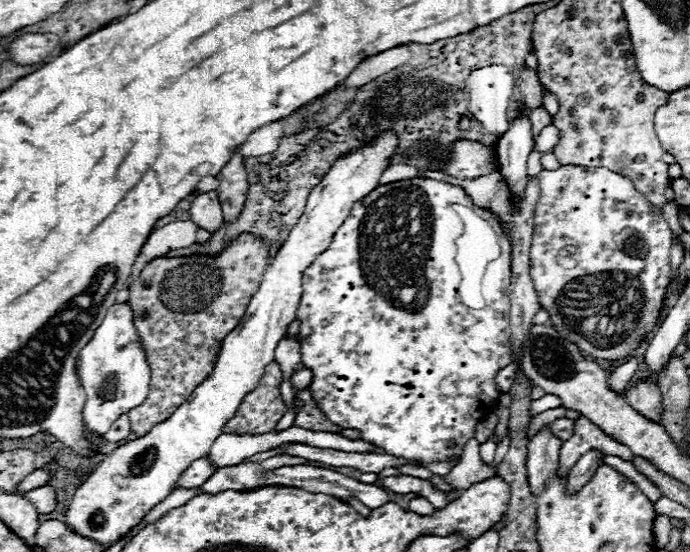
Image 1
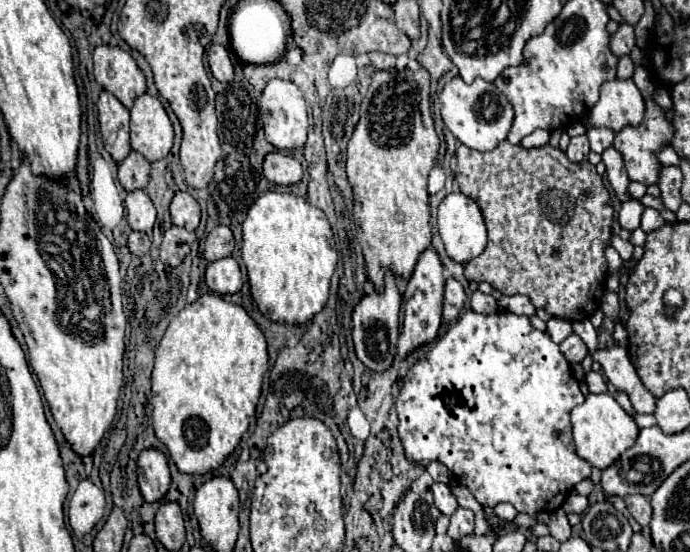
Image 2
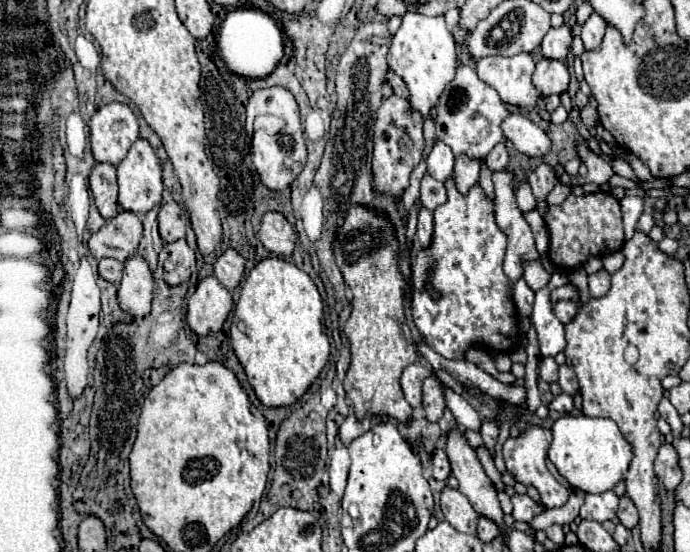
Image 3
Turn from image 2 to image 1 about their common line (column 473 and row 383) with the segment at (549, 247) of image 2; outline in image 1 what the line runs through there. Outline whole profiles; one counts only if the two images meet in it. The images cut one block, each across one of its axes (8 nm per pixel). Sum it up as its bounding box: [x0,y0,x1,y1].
[128,234,286,436]

